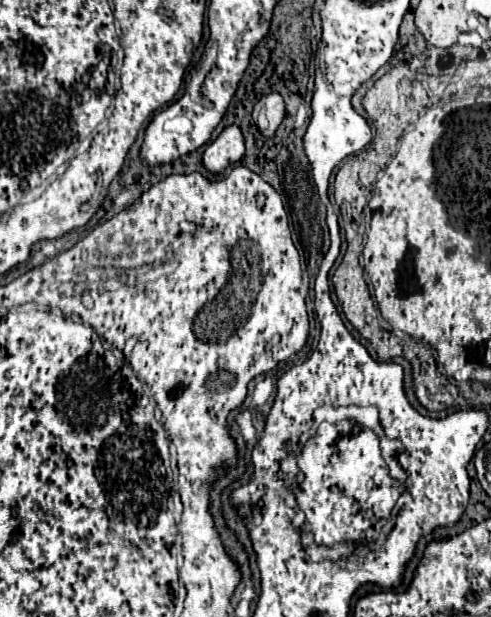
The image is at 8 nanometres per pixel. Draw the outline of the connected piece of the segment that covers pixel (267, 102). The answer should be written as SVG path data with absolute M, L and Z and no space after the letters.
M268 94L262 96L252 112L252 120L256 120L256 126L262 136L274 136L276 128L280 126L282 118L286 116L284 112L284 102L280 94Z

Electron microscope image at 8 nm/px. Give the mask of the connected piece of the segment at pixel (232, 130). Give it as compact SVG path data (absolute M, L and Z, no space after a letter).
M228 126L222 134L210 142L204 150L202 164L212 174L222 174L228 166L236 164L244 156L244 138L238 126Z

